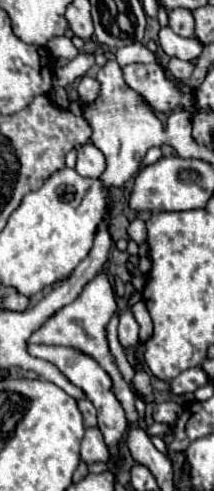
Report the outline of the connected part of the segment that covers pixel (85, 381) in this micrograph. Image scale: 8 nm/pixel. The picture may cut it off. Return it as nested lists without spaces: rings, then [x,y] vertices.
[[[27,343],[27,351],[29,355],[33,357],[39,357],[39,359],[45,359],[45,361],[51,361],[73,385],[81,387],[83,393],[87,395],[87,399],[95,405],[97,409],[97,415],[99,415],[99,429],[105,437],[105,443],[107,447],[113,447],[117,445],[125,431],[127,431],[127,419],[125,419],[125,411],[121,407],[121,403],[117,403],[117,397],[111,393],[111,379],[109,375],[105,375],[105,371],[99,367],[97,361],[89,359],[87,355],[81,355],[79,351],[73,351],[69,347],[47,347],[47,345],[35,345],[35,343]]]

